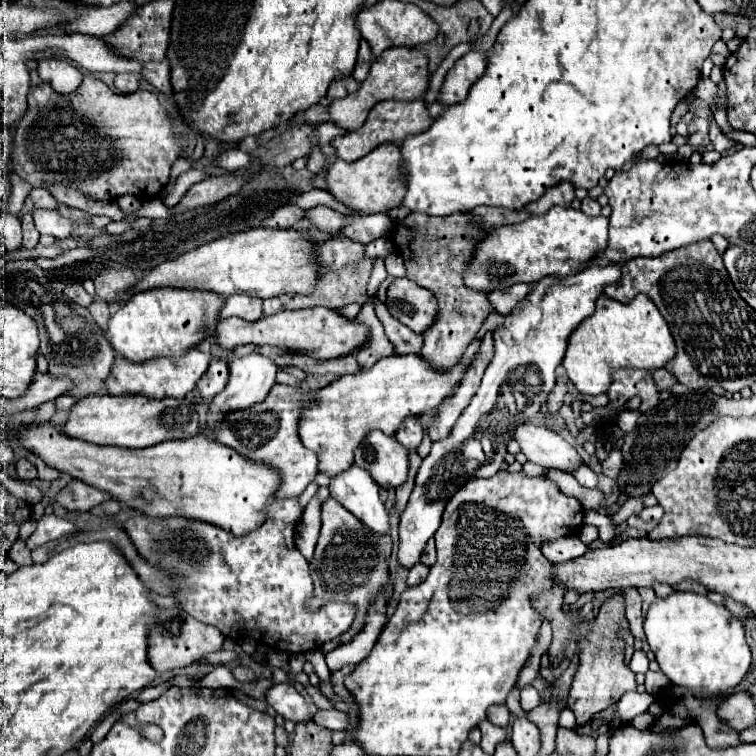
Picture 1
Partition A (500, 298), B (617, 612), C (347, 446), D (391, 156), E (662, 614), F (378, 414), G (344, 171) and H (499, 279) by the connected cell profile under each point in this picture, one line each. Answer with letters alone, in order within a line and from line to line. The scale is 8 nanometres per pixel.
A
B
C F
D G
E
H

